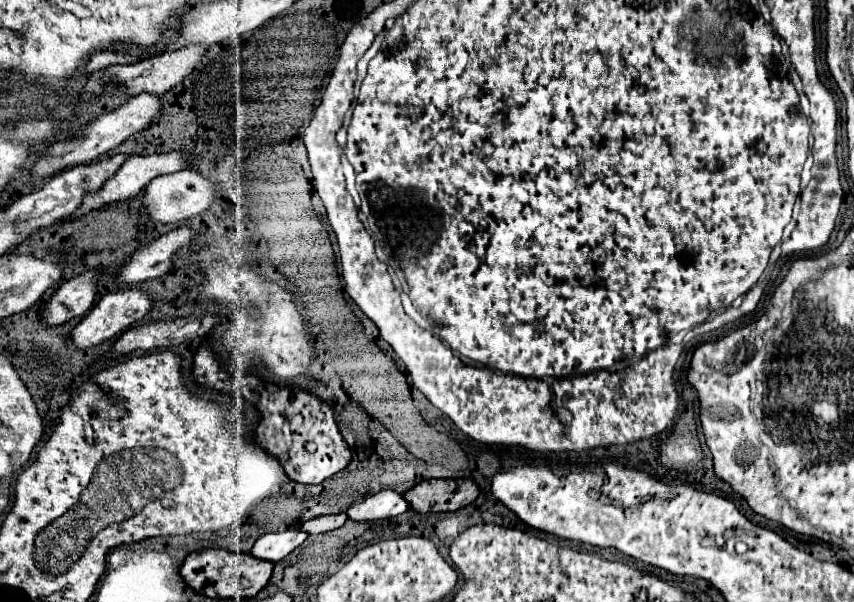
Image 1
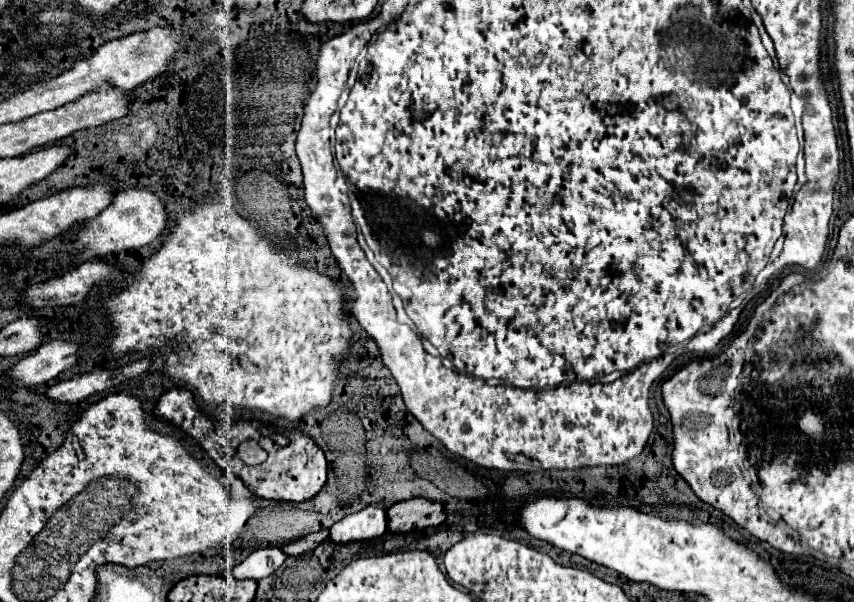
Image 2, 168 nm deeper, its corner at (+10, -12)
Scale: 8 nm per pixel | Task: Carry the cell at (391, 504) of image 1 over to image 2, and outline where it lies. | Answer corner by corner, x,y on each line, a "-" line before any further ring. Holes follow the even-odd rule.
367,506
361,512
349,514
329,528
329,540
337,544
369,540
387,532
387,512
379,506

